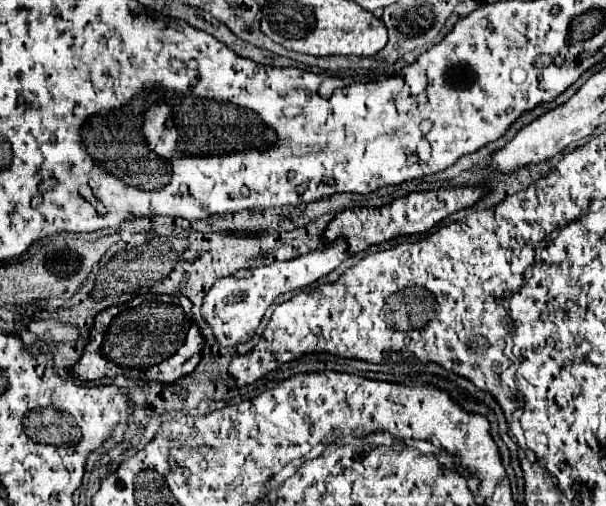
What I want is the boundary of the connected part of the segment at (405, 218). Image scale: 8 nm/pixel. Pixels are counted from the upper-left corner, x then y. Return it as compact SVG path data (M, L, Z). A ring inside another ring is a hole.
M448 187L448 189L438 189L438 191L424 191L424 193L410 193L402 199L392 201L390 205L384 207L352 207L344 209L338 213L332 223L324 229L322 233L322 245L326 241L336 241L338 237L346 237L350 241L350 253L348 257L364 251L370 245L390 241L402 235L414 235L414 233L424 233L432 229L438 221L448 217L454 211L460 211L464 207L470 207L482 197L480 189L474 187Z

